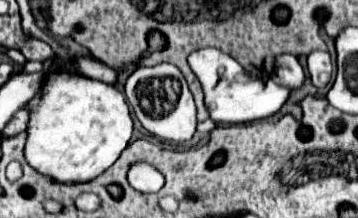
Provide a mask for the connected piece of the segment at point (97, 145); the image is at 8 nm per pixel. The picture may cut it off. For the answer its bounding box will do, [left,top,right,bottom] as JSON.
[24,68,132,184]

